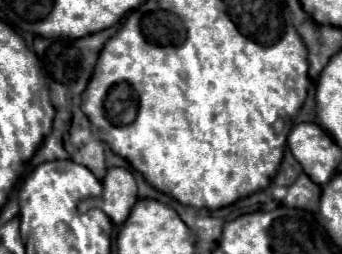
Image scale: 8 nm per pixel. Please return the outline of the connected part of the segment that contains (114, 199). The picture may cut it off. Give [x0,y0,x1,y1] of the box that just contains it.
[102,168,138,224]

